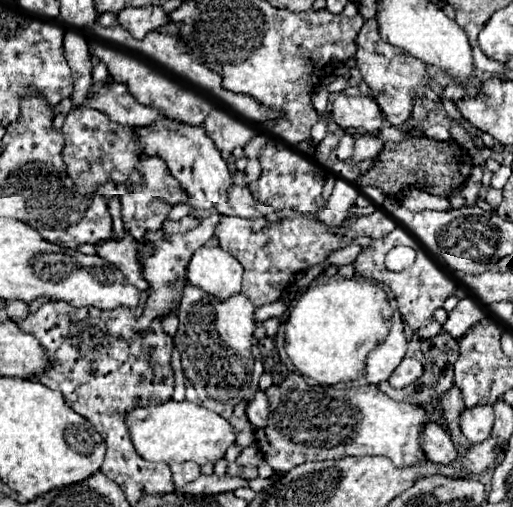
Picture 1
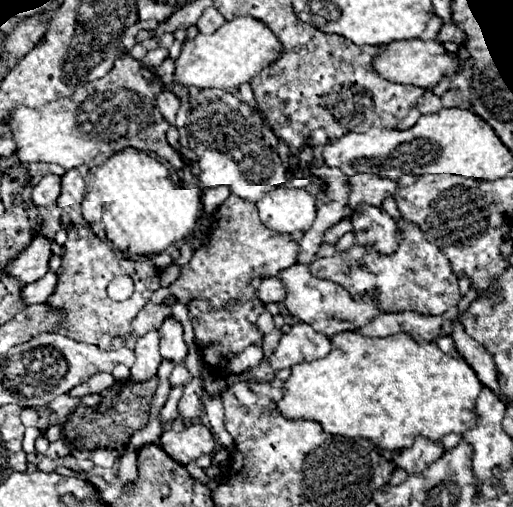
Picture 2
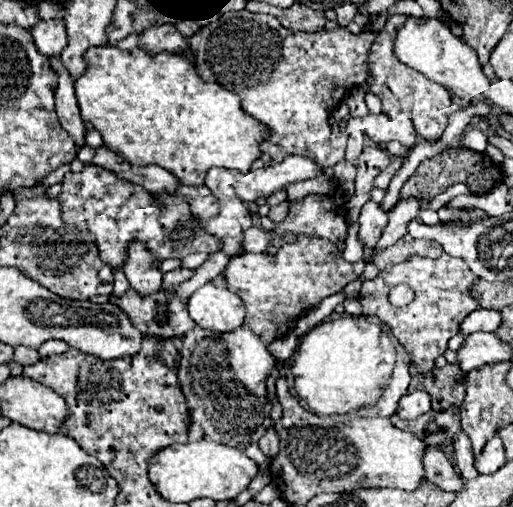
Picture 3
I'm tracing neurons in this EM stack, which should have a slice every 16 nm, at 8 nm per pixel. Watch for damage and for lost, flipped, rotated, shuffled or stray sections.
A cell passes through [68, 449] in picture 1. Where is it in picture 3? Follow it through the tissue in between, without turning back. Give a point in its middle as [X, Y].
[31, 477]

